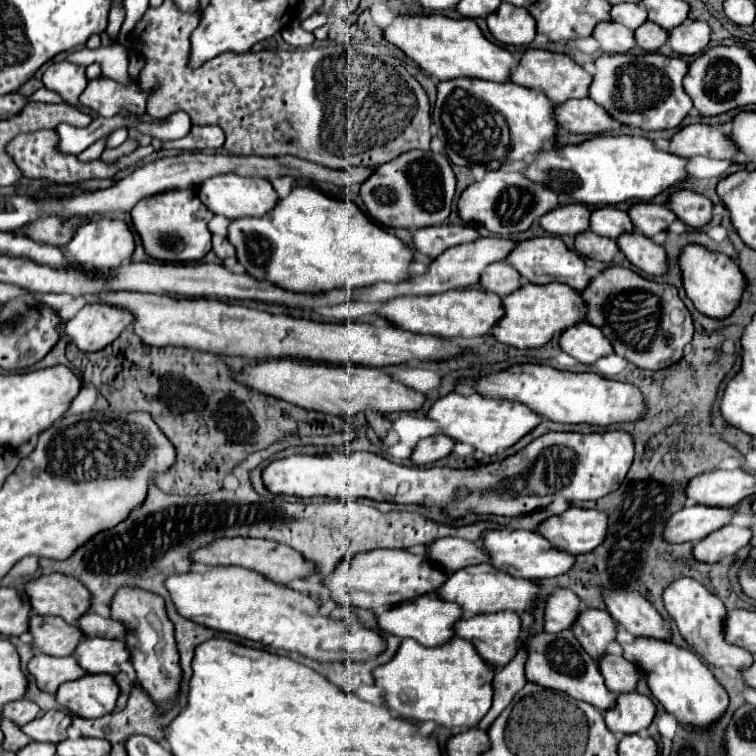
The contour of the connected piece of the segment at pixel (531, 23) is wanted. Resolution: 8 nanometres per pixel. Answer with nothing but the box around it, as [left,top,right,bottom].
[488,2,536,46]

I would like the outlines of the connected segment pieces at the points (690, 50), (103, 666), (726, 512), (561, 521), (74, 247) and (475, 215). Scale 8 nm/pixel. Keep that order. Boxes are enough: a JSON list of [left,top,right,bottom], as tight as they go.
[[668,20,710,56],[76,638,130,674],[666,504,734,544],[542,508,608,556],[66,218,134,268],[458,172,558,234]]

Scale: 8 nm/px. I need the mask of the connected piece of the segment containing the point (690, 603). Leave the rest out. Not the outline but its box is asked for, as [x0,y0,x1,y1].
[664,578,754,672]

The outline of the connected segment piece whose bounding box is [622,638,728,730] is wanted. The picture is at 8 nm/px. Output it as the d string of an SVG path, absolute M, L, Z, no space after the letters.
M636 638L632 644L624 644L622 648L624 648L626 660L630 660L630 656L632 656L634 662L644 672L648 672L648 686L650 686L654 698L666 708L668 714L672 714L678 720L678 724L690 726L694 730L708 730L726 712L728 692L720 686L720 682L714 678L714 674L708 670L708 666L694 652L678 648L674 642L664 642L664 640L654 640L654 638Z

